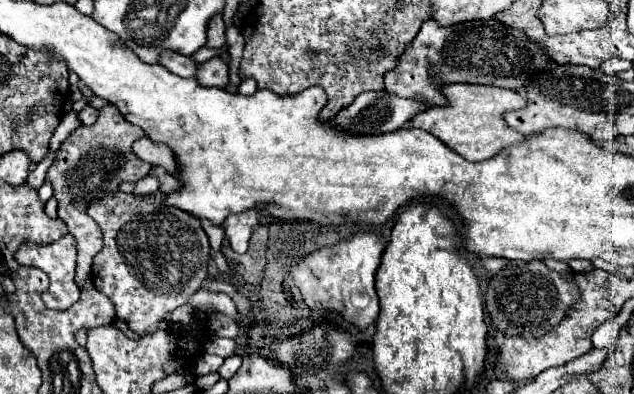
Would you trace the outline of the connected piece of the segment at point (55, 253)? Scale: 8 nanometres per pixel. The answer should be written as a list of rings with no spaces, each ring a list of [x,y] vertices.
[[[65,234],[61,240],[37,246],[37,244],[23,244],[17,250],[17,262],[23,266],[41,268],[49,276],[49,288],[43,292],[43,302],[49,310],[69,310],[79,300],[79,286],[75,284],[75,258],[77,258],[77,240],[71,234]]]

